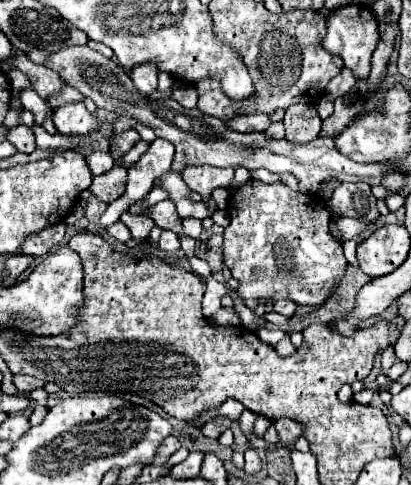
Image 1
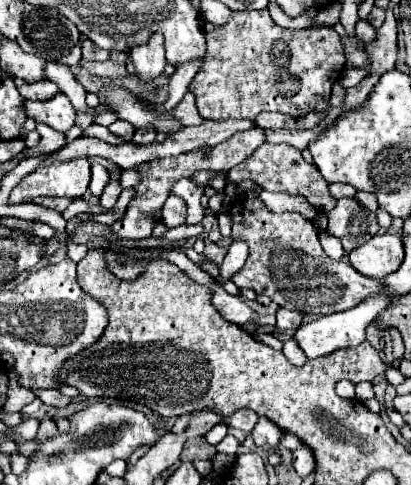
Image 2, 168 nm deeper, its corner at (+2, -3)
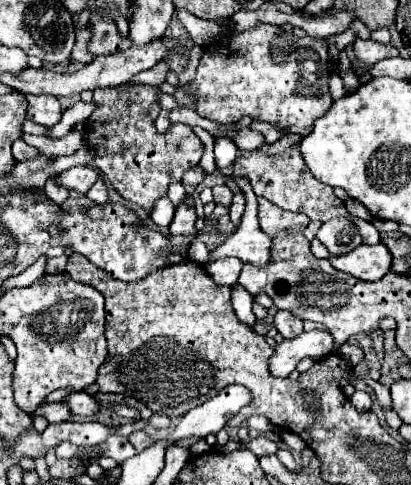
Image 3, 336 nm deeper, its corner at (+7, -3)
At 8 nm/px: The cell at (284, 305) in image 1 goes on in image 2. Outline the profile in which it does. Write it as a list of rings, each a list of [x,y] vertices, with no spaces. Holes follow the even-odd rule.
[[[278,308],[276,318],[278,318],[276,328],[280,328],[280,330],[296,330],[300,326],[300,322],[302,322],[302,314],[300,312],[286,310],[286,308]]]

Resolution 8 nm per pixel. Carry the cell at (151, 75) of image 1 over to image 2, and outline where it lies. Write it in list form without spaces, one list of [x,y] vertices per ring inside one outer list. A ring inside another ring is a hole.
[[[154,34],[148,44],[136,46],[130,50],[130,60],[136,68],[134,76],[148,82],[152,78],[158,78],[164,72],[166,58],[164,58],[164,38],[162,34]]]

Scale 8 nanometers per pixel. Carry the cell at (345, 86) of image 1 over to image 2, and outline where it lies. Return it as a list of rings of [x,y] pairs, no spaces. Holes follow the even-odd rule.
[[[348,68],[348,70],[344,70],[342,76],[340,76],[340,84],[342,84],[344,88],[356,86],[366,74],[368,74],[368,68],[362,68],[362,70],[358,70],[358,68]]]

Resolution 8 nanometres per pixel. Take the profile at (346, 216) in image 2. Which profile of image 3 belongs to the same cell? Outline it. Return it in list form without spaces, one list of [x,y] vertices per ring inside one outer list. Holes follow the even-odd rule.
[[[343,216],[325,222],[317,232],[317,240],[329,250],[331,256],[347,254],[361,244],[361,236],[355,224]]]

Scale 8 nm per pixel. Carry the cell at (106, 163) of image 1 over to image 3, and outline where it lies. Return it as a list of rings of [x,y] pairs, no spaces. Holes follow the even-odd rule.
[[[99,178],[93,186],[91,186],[91,190],[87,192],[87,198],[91,198],[93,202],[97,202],[97,204],[105,204],[107,202],[107,186],[105,186],[105,182]]]

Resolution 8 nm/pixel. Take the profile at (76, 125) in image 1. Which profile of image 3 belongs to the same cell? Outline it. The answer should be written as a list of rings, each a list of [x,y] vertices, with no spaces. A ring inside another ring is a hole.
[[[49,94],[27,96],[27,118],[51,128],[61,120],[61,104]]]

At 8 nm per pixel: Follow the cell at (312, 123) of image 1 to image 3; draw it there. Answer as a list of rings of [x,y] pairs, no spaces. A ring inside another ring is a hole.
[[[295,146],[287,148],[281,156],[267,156],[261,150],[247,150],[243,154],[245,156],[235,164],[235,172],[237,172],[237,176],[245,176],[251,182],[257,196],[267,198],[269,202],[277,204],[283,210],[301,212],[301,214],[309,216],[311,220],[319,220],[319,222],[327,222],[327,220],[337,218],[337,216],[347,216],[359,228],[359,234],[361,234],[365,244],[381,242],[381,236],[379,236],[377,228],[371,222],[351,218],[345,204],[333,194],[333,188],[317,182],[313,178],[313,174],[309,174],[309,168],[305,166],[305,160],[301,158],[301,154],[299,154],[299,150]]]

